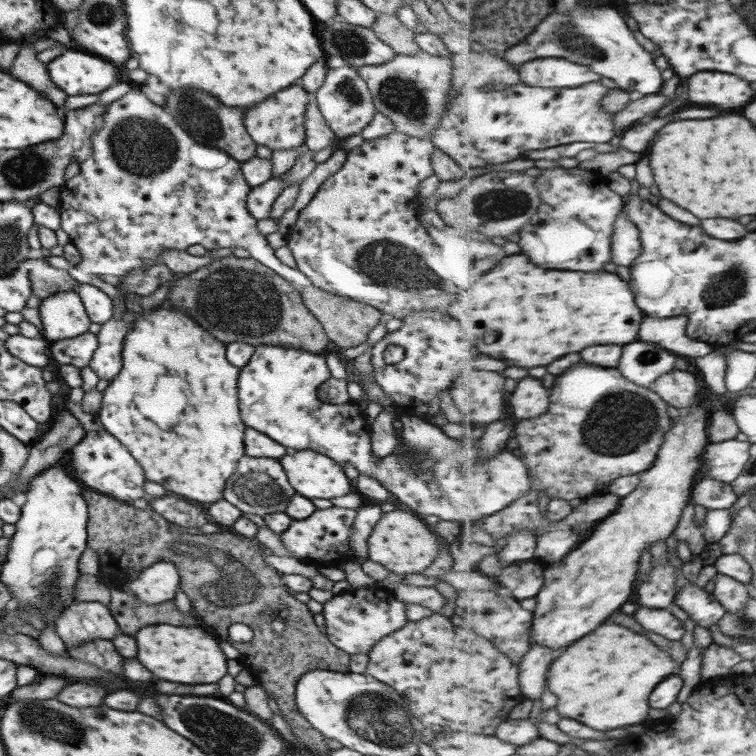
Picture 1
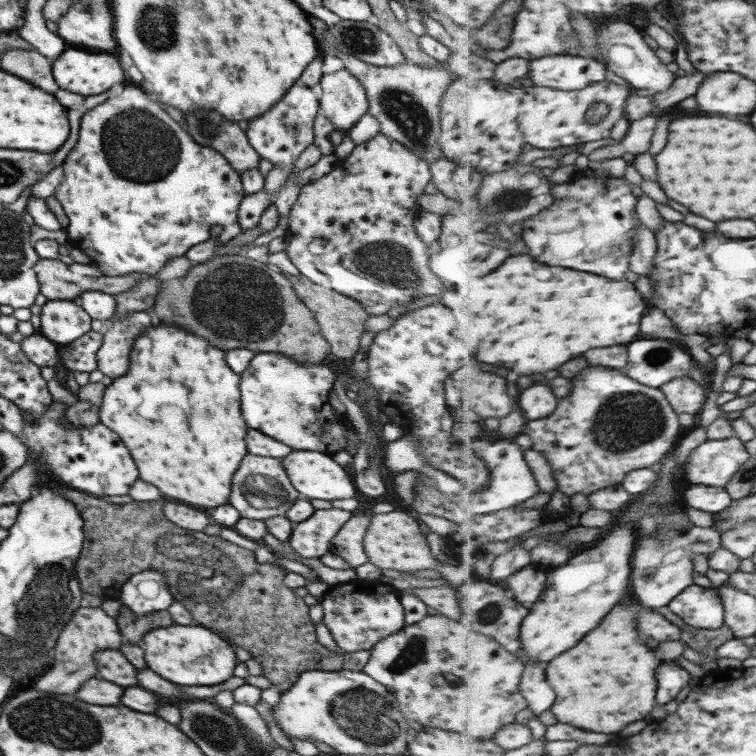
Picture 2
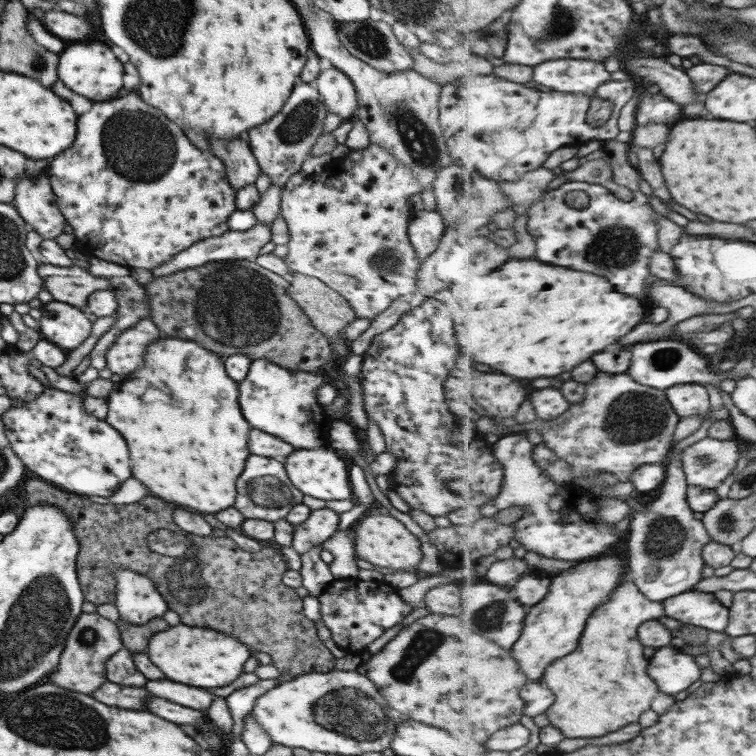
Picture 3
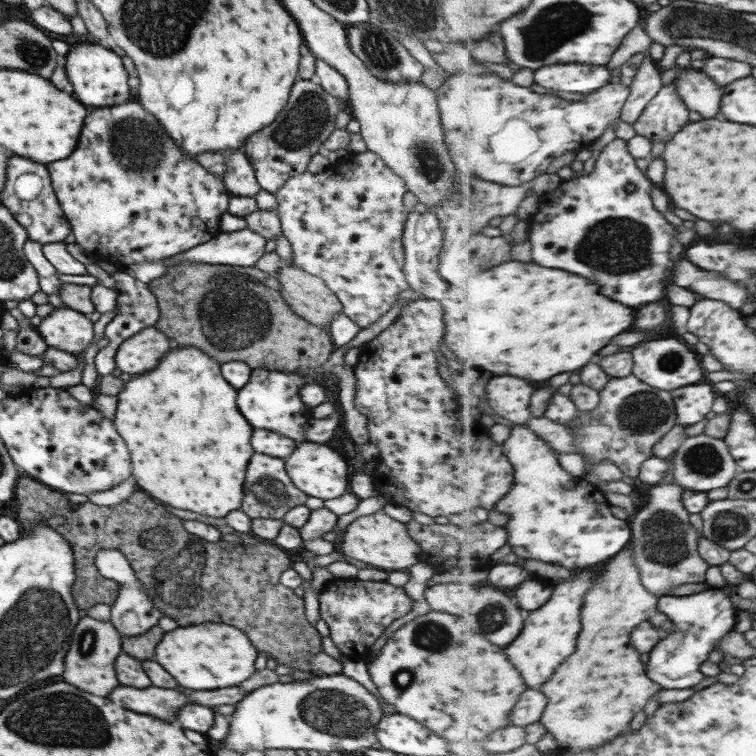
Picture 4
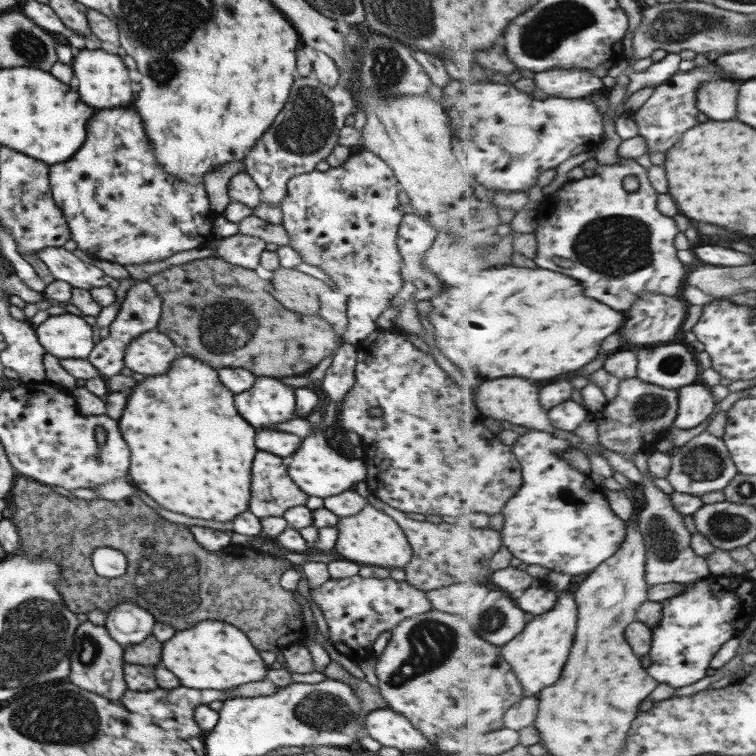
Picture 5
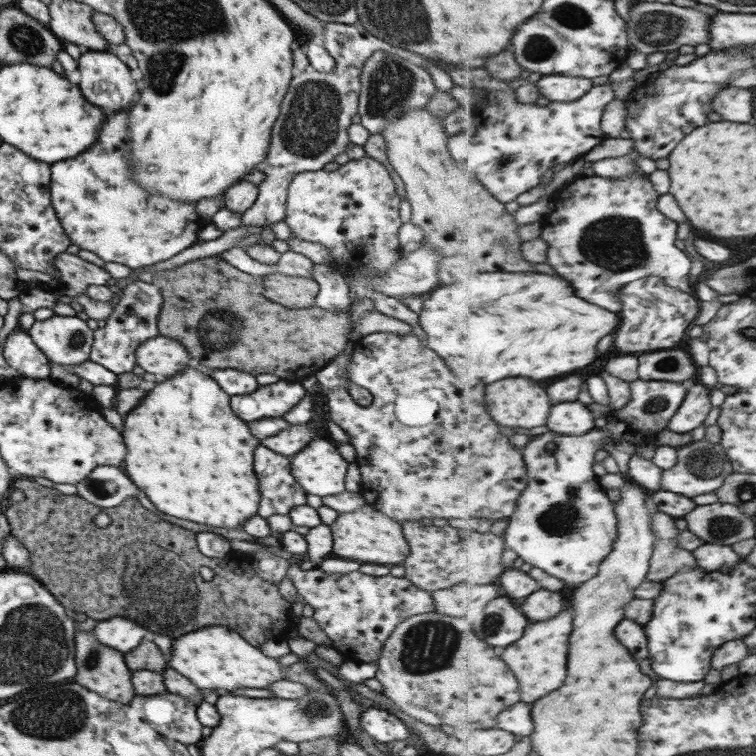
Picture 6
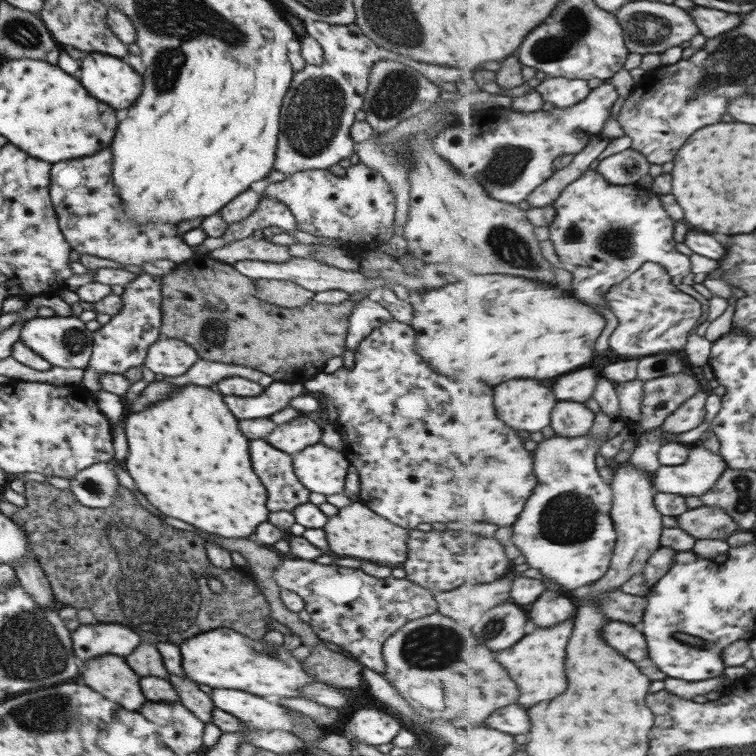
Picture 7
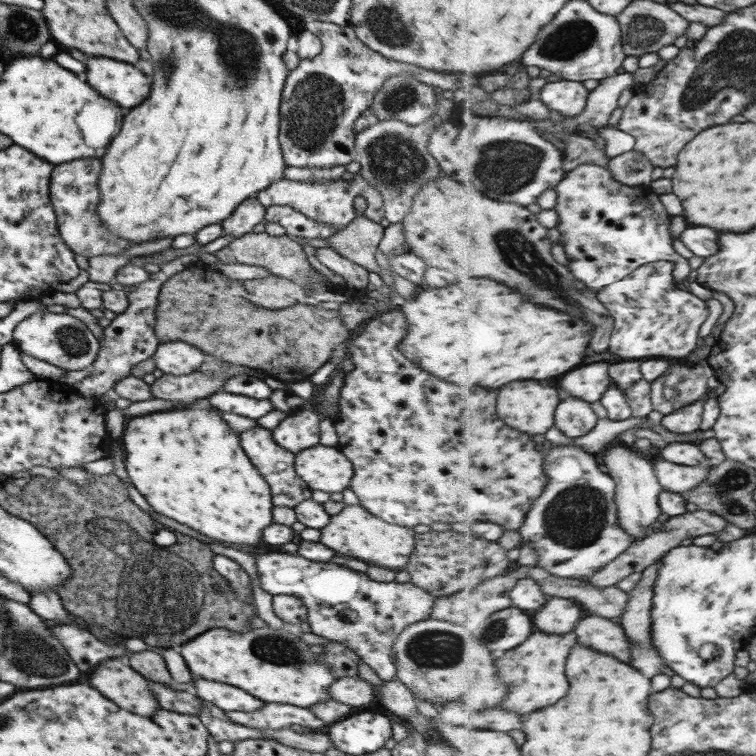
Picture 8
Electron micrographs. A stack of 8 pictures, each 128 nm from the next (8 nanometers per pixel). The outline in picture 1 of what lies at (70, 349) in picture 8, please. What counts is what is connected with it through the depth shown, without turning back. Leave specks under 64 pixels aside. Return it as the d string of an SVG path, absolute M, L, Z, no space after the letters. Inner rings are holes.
M76 290L58 291L43 299L38 310L44 328L41 334L50 342L80 336L92 324Z

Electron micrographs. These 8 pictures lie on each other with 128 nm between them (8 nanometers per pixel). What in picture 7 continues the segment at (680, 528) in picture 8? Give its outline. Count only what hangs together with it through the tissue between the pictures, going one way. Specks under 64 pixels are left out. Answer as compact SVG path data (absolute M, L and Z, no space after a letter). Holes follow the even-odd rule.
M704 505L683 514L678 518L678 525L699 540L728 540L736 532L742 531L742 526L728 514L728 510Z

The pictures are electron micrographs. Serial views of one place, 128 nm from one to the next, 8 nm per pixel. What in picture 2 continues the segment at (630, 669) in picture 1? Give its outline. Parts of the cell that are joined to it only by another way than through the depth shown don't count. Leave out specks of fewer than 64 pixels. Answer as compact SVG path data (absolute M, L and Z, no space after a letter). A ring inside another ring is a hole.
M630 598L624 604L612 610L612 616L604 620L596 632L588 634L588 640L580 644L580 648L572 648L560 656L560 660L552 660L547 666L548 680L558 692L558 702L568 698L574 702L560 702L551 710L559 722L578 726L583 730L619 734L632 722L640 722L648 718L658 700L658 668L662 660L654 650L646 646L638 632L638 614L644 608L640 600ZM614 682L616 696L638 696L638 698L614 698Z

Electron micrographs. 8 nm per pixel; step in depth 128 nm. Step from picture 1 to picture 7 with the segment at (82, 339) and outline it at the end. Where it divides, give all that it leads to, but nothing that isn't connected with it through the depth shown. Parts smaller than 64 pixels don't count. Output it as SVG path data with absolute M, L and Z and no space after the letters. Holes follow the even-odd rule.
M147 274L138 275L132 282L126 283L120 289L121 309L118 314L111 316L111 319L105 325L93 332L93 351L91 352L91 360L88 367L84 370L84 379L81 385L93 394L100 392L100 376L104 374L124 375L130 368L139 367L145 362L147 348L154 344L162 337L161 330L161 276L153 276Z

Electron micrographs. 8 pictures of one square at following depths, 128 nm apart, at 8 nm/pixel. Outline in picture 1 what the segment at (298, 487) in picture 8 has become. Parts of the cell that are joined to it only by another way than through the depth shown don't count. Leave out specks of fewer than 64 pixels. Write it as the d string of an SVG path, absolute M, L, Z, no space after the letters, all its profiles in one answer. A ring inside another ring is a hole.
M244 456L238 462L238 468L228 478L228 484L226 484L226 490L224 490L224 498L230 500L244 514L257 514L261 517L273 512L285 512L286 506L288 506L288 502L292 500L294 494L296 492L288 484L286 474L284 474L284 470L282 470L282 466L280 466L278 460L274 460L274 458L248 458L248 456ZM276 470L278 470L278 496L276 496L276 484L274 484ZM276 498L278 498L278 504L276 504ZM256 500L264 500L264 502L260 504Z

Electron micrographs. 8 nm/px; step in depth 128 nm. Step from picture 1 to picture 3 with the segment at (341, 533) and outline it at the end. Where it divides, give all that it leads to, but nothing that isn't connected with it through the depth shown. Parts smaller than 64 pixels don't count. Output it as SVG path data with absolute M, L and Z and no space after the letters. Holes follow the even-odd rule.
M328 508L317 509L311 512L312 514L309 514L309 517L302 524L295 525L292 548L300 555L326 542L326 540L336 532L338 522L340 522L340 520L338 520L338 514Z

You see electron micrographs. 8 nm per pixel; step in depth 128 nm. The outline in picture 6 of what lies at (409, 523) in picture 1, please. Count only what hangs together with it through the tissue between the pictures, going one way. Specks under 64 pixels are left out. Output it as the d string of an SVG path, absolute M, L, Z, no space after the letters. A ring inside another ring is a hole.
M368 504L356 512L340 514L338 520L332 524L332 534L334 534L334 554L350 560L360 560L362 563L401 565L410 552L402 536L400 523L394 522L392 518L388 518L379 510L374 510L374 507Z

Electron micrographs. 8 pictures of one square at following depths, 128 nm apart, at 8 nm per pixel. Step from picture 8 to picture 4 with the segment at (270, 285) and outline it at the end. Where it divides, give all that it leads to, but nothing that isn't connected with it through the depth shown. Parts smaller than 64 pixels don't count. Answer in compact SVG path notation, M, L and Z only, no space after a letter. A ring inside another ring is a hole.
M288 265L279 269L277 279L281 284L279 292L282 298L298 316L301 316L310 324L328 329L333 316L343 312L343 304L320 277L304 272L304 270L298 267Z

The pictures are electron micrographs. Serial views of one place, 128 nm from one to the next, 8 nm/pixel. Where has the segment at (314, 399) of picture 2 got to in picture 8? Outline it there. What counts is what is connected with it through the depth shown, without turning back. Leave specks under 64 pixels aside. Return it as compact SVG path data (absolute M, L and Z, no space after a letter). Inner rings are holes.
M230 392L214 394L210 398L210 404L216 406L218 410L222 410L222 412L234 412L234 414L251 418L254 421L266 416L268 412L272 412L275 409L269 399L256 400L256 398L231 394Z

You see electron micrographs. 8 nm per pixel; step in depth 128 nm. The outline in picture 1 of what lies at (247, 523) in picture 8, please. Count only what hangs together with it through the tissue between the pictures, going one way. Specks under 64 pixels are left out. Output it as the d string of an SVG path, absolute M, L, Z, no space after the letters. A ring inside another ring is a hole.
M165 305L155 309L143 310L135 317L135 323L132 323L128 334L124 337L124 348L121 354L122 357L122 370L116 378L110 381L109 386L103 392L103 402L101 409L96 414L100 419L100 423L104 426L104 429L112 434L118 441L122 442L128 452L142 464L144 472L146 472L146 480L164 480L166 484L166 490L174 492L174 494L182 494L186 496L188 500L196 500L196 502L216 502L222 498L222 490L224 490L224 484L226 480L234 474L236 470L236 464L238 460L244 456L244 424L242 424L242 418L240 418L240 412L238 412L238 388L236 388L236 382L238 382L238 368L232 366L228 360L226 360L226 346L220 342L220 340L214 340L214 336L210 332L206 332L200 324L196 324L197 319L193 319L188 311L184 308Z

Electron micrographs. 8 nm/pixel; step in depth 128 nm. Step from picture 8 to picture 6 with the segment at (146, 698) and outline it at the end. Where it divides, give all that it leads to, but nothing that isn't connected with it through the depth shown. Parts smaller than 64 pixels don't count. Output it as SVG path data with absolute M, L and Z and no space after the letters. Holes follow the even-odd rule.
M88 630L75 631L74 650L77 666L75 682L80 682L80 686L84 686L84 688L108 698L108 700L129 704L136 694L134 694L132 682L130 682L132 671L126 664L124 654L96 641L96 636L92 633Z

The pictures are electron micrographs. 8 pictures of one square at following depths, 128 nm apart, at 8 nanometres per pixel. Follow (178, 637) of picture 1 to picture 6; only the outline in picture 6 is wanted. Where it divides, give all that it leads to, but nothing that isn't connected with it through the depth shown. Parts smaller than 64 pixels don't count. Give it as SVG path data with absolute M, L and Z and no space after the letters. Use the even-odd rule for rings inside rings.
M224 625L200 628L176 638L172 642L172 658L168 664L198 688L212 690L268 688L272 683L281 681L285 673L285 667L278 663L278 658L264 655L259 647L251 645L231 627Z

